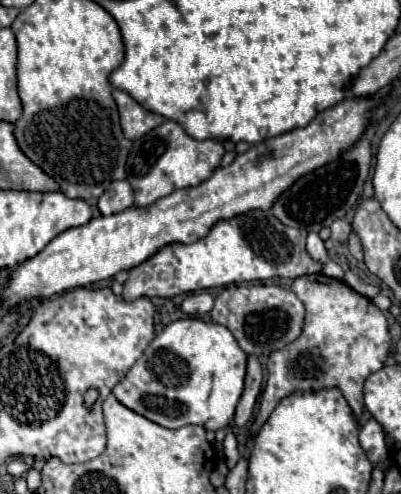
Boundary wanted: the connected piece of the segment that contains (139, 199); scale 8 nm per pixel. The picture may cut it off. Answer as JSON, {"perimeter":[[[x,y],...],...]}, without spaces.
{"perimeter":[[[164,121],[160,127],[152,129],[144,137],[136,139],[132,151],[128,155],[128,183],[134,191],[134,205],[148,207],[160,197],[170,195],[174,189],[184,189],[206,181],[212,171],[220,165],[224,155],[224,147],[220,141],[196,141],[176,123]]]}

